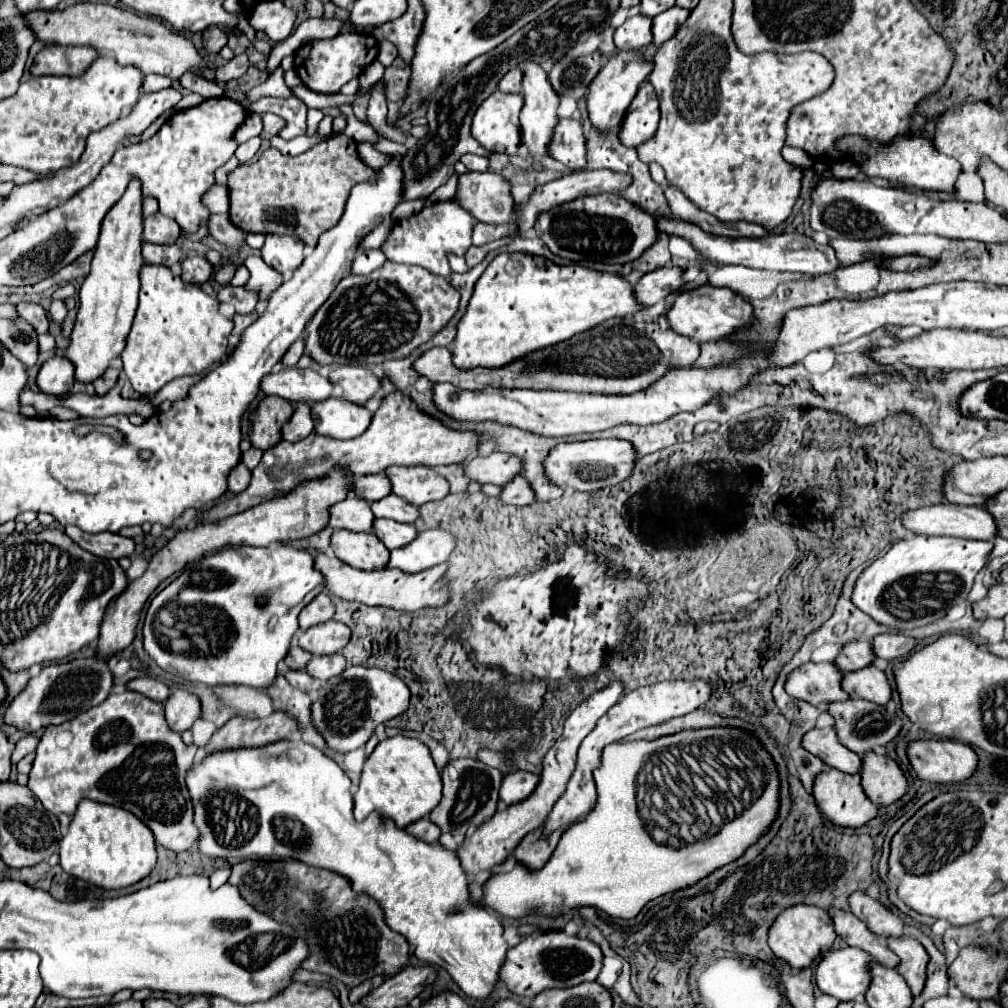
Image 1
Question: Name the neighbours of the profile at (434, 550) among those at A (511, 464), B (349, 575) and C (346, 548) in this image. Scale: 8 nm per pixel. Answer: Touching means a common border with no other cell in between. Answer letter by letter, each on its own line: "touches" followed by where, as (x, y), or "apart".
A: apart
B: touches (414, 573)
C: touches (388, 558)

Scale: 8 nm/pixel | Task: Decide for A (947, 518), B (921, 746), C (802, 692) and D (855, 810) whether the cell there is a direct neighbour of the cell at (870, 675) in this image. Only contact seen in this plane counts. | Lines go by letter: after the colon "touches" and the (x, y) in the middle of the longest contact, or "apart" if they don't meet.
A: apart
B: apart
C: touches (843, 688)
D: apart

